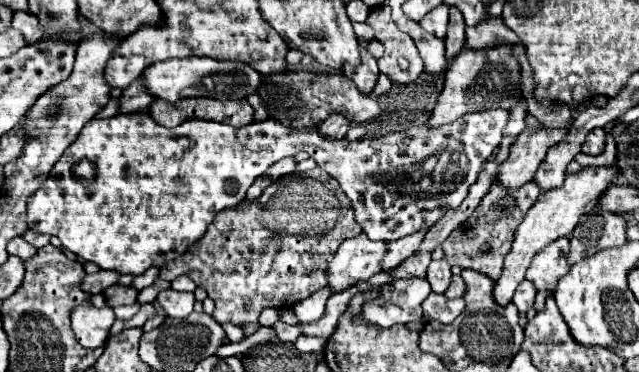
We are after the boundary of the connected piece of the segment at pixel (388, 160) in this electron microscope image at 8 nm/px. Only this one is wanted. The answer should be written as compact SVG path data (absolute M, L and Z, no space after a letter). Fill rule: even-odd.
M490 108L490 110L465 114L454 122L439 128L429 128L427 125L416 126L416 124L406 124L406 126L400 126L402 130L398 130L398 132L392 132L386 134L386 136L380 136L380 138L362 138L362 140L356 140L356 142L348 142L348 140L326 140L322 134L318 134L318 128L304 128L302 132L294 132L294 128L290 128L290 126L278 122L278 120L252 122L252 124L248 124L248 126L234 128L234 126L226 126L226 124L222 124L222 122L212 122L212 120L202 120L202 118L190 118L190 120L186 120L186 122L178 124L176 128L164 128L164 126L156 124L156 122L150 118L150 114L146 114L146 112L142 112L142 114L128 114L128 116L126 116L126 114L118 114L118 116L112 116L112 118L94 118L94 120L90 120L90 124L86 124L86 128L82 128L82 132L78 134L78 140L74 140L74 144L70 144L70 148L66 148L66 152L62 154L62 160L58 160L58 164L54 164L54 170L52 170L50 176L44 180L42 188L38 188L38 192L34 192L34 196L30 196L30 200L28 200L28 228L32 228L34 232L40 232L40 234L58 236L58 238L62 240L62 246L64 246L66 250L78 254L80 258L84 258L84 260L88 260L88 262L96 262L96 264L98 264L100 268L104 268L104 270L118 270L118 272L122 272L122 274L134 274L134 276L138 276L138 274L146 272L150 266L162 266L162 264L166 264L166 262L176 260L178 256L182 256L182 254L188 250L188 246L192 246L194 242L198 242L198 240L204 236L208 224L214 220L214 216L216 216L218 210L232 208L232 206L236 206L238 202L244 200L246 190L252 186L254 178L264 176L270 164L274 164L276 160L286 158L286 156L296 156L298 152L304 150L304 152L308 152L308 154L320 164L322 170L325 170L332 176L332 178L336 178L336 180L340 182L342 190L344 190L346 196L352 200L352 206L354 206L354 210L356 210L356 220L358 220L358 224L362 226L362 230L366 232L366 236L372 238L372 240L388 240L388 242L390 242L390 240L398 240L398 238L402 238L402 236L406 236L406 234L412 234L412 232L416 232L416 230L434 226L436 220L444 214L444 210L456 208L456 206L464 200L464 196L468 194L468 186L470 186L472 182L476 182L476 176L478 176L478 172L480 172L480 168L482 168L482 162L486 162L486 160L492 156L492 152L496 150L496 146L500 144L500 140L502 140L502 130L504 130L508 118L510 118L510 110ZM452 149L454 151L464 152L464 154L468 156L468 160L470 160L470 172L468 172L464 178L458 178L458 182L456 182L454 188L452 188L454 194L448 194L448 200L446 200L446 198L406 200L404 196L400 196L400 190L396 190L396 188L394 188L394 190L388 190L388 188L382 184L382 182L390 182L390 180L404 180L404 178L410 176L412 164L422 162L424 158L428 158L428 156L432 156L432 154L440 154L440 152Z

